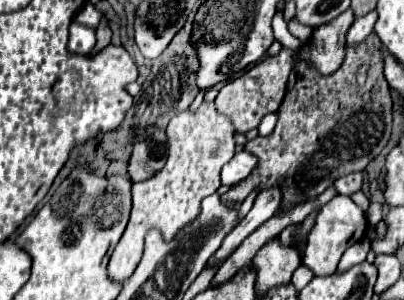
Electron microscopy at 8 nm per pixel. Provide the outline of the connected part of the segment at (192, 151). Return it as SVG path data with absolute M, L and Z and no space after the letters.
M203 101L197 111L183 111L169 121L169 159L163 171L147 181L133 183L133 211L129 225L117 243L111 261L109 277L123 283L131 277L143 255L143 239L149 229L159 229L165 239L173 239L177 231L193 221L199 213L203 197L213 195L221 185L221 167L235 155L235 127L227 117L217 113L213 101Z

